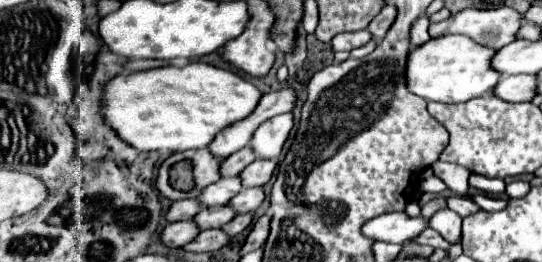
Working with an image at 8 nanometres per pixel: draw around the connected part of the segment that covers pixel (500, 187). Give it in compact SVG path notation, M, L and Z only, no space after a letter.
M476 173L470 175L470 185L484 191L484 193L492 193L492 195L504 193L504 187L506 187L506 183L502 179L488 179L488 177L476 175Z

